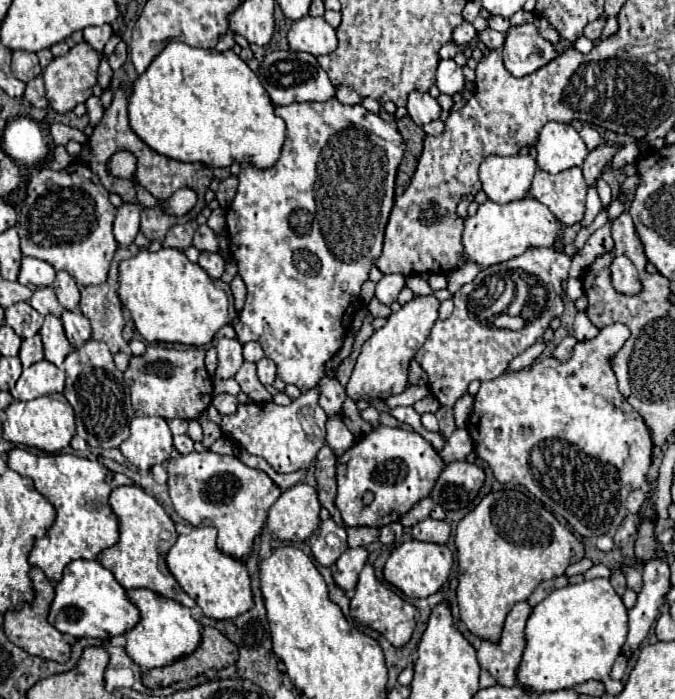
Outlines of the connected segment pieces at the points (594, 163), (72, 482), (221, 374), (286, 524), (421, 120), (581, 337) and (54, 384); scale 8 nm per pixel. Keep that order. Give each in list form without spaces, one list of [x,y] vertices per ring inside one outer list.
[[[605,143],[605,145],[599,145],[599,147],[589,151],[589,155],[585,157],[585,163],[583,163],[583,177],[585,177],[587,185],[595,185],[597,183],[597,177],[601,175],[601,169],[613,159],[613,155],[619,149],[621,149],[621,145]]]
[[[19,447],[9,451],[7,465],[23,477],[31,477],[37,491],[43,493],[55,507],[57,519],[43,539],[37,539],[29,553],[29,563],[43,569],[45,575],[59,583],[65,567],[77,559],[97,559],[101,551],[113,547],[119,541],[119,519],[109,507],[109,495],[115,487],[133,485],[123,473],[109,471],[99,461],[89,461],[77,455],[49,455],[29,453]]]
[[[221,337],[217,339],[217,371],[213,375],[213,381],[221,379],[231,379],[243,365],[243,347],[237,339],[227,339]]]
[[[307,483],[281,493],[267,517],[267,527],[279,541],[305,541],[319,527],[317,491]]]
[[[413,91],[409,95],[407,111],[417,125],[427,125],[427,123],[439,119],[439,115],[441,115],[439,103],[429,93],[419,93],[419,91]]]
[[[579,313],[575,317],[575,323],[573,323],[573,335],[577,337],[577,341],[587,341],[591,337],[597,337],[599,329],[587,319],[585,313]]]
[[[43,359],[29,369],[23,369],[11,394],[17,400],[30,401],[49,393],[61,393],[63,383],[65,373]]]

